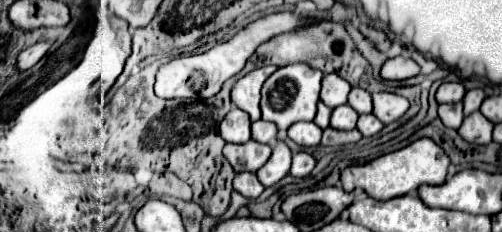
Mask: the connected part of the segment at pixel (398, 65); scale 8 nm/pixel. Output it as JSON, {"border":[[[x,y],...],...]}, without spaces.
{"border":[[[396,56],[396,58],[384,62],[384,66],[380,70],[380,76],[384,80],[406,80],[406,78],[416,76],[418,72],[420,72],[420,66],[412,58]]]}

